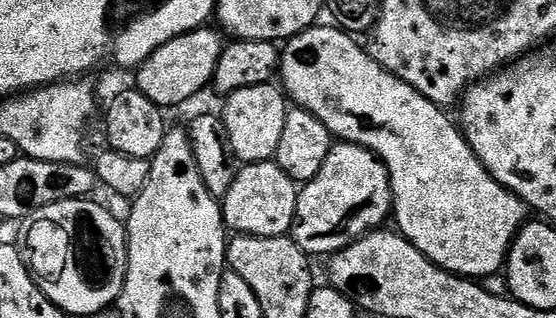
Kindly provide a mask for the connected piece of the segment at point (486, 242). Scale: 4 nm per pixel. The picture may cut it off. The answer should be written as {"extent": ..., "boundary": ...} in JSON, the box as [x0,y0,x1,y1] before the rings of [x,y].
{"extent":[280,24,528,280],"boundary":[[[315,24],[302,34],[297,34],[294,38],[289,39],[285,43],[284,49],[280,54],[280,82],[284,87],[285,93],[288,95],[289,101],[293,103],[299,110],[307,110],[312,112],[312,116],[319,118],[330,129],[331,135],[335,139],[351,142],[357,146],[363,146],[364,149],[373,152],[377,158],[382,159],[382,163],[386,166],[387,172],[390,174],[390,193],[392,195],[392,218],[398,221],[397,229],[402,237],[407,238],[411,244],[428,258],[428,260],[437,264],[442,270],[446,270],[449,274],[456,274],[460,278],[468,278],[471,280],[481,280],[490,274],[499,273],[505,267],[506,256],[510,253],[510,245],[514,242],[514,237],[518,235],[524,223],[528,218],[528,207],[526,203],[521,202],[515,194],[511,194],[509,190],[505,190],[499,182],[491,176],[480,164],[480,160],[472,152],[472,148],[466,143],[462,137],[461,129],[449,118],[447,111],[441,106],[432,104],[430,100],[424,96],[420,96],[420,92],[416,92],[414,88],[408,84],[404,84],[404,80],[400,80],[396,76],[392,76],[388,71],[371,56],[369,49],[357,46],[353,42],[355,39],[351,37],[347,31],[339,28],[337,25],[322,26],[323,24]]]}

